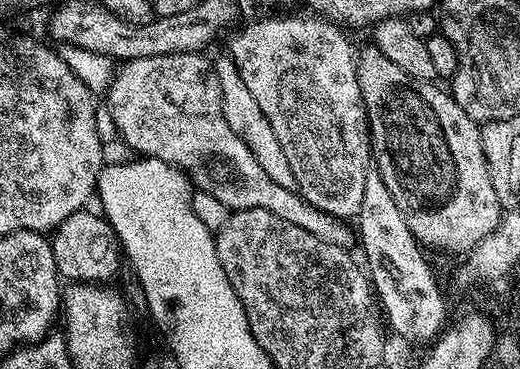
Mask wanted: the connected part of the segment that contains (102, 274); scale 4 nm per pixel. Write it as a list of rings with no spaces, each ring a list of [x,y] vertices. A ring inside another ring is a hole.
[[[90,209],[72,213],[55,227],[50,239],[50,248],[54,251],[56,269],[63,280],[98,285],[103,281],[110,281],[110,278],[114,279],[119,274],[120,248],[114,231],[105,217],[101,214],[93,215]]]

